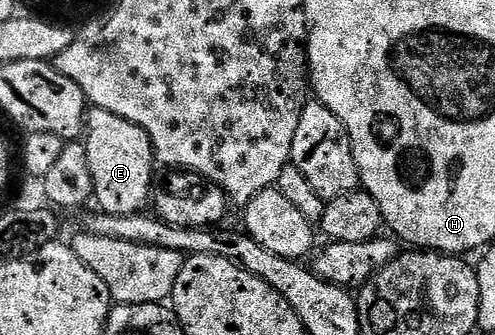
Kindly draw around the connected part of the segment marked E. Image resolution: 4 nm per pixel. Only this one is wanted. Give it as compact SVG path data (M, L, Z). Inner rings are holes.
M91 107L86 114L84 143L88 150L88 167L92 169L94 200L99 204L97 207L113 216L145 213L155 187L156 157L150 135L140 126L116 114L108 114L108 110Z

